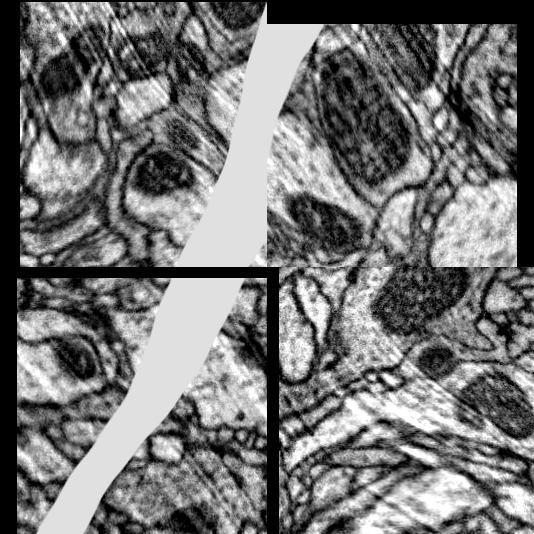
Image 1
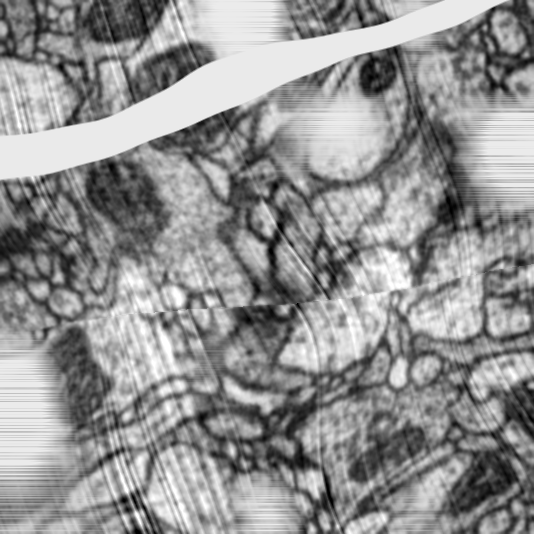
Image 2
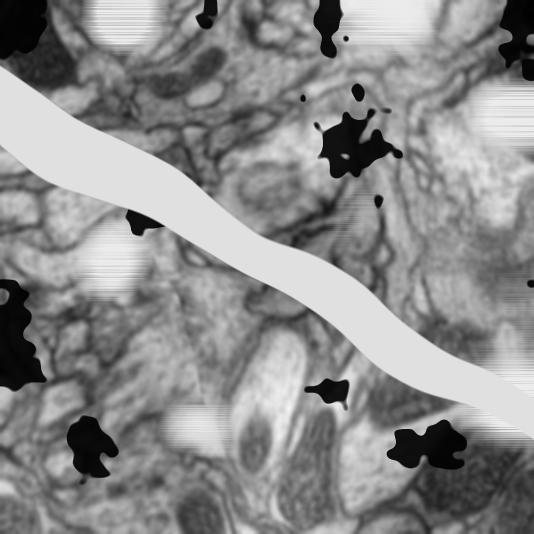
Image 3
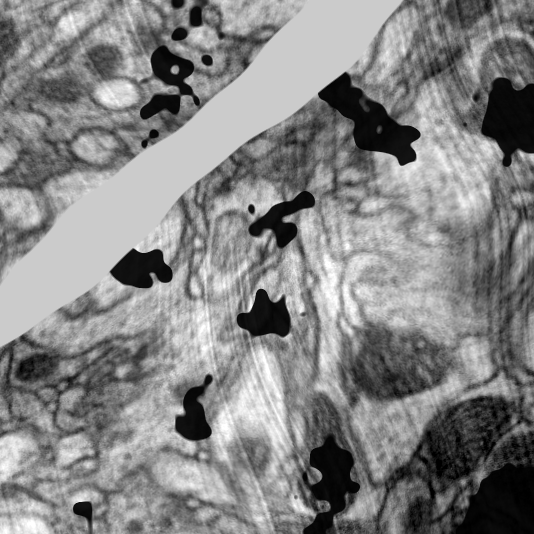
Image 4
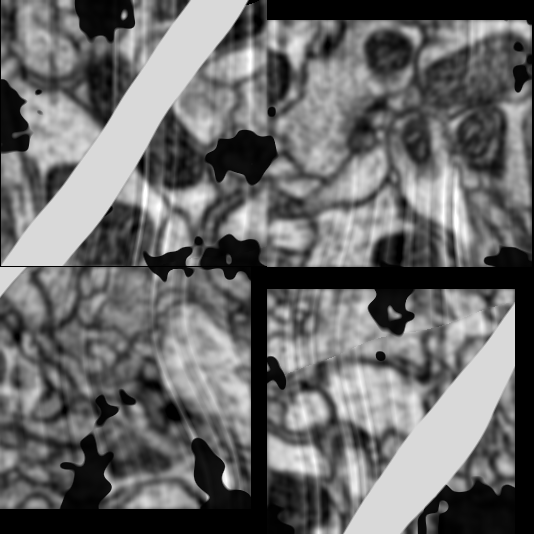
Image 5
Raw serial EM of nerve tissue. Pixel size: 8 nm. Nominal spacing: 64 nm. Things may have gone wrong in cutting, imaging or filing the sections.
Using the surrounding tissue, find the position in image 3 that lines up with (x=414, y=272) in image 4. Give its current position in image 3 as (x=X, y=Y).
(x=465, y=266)

